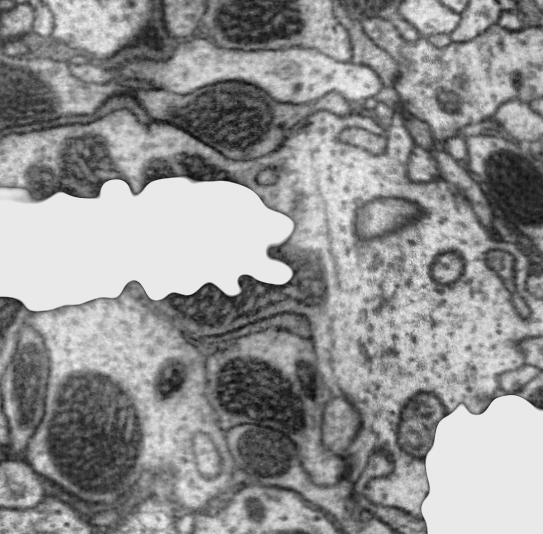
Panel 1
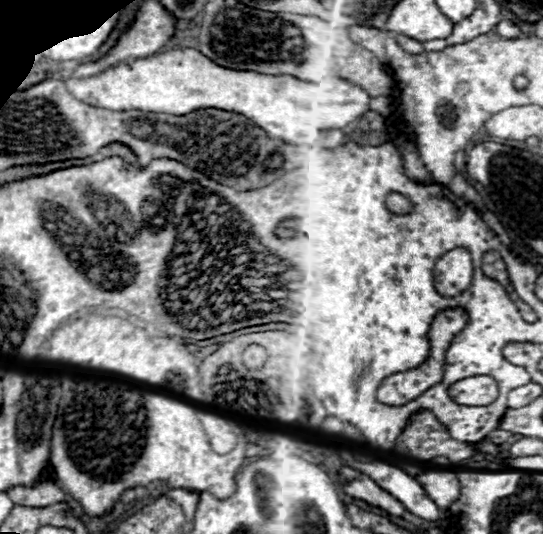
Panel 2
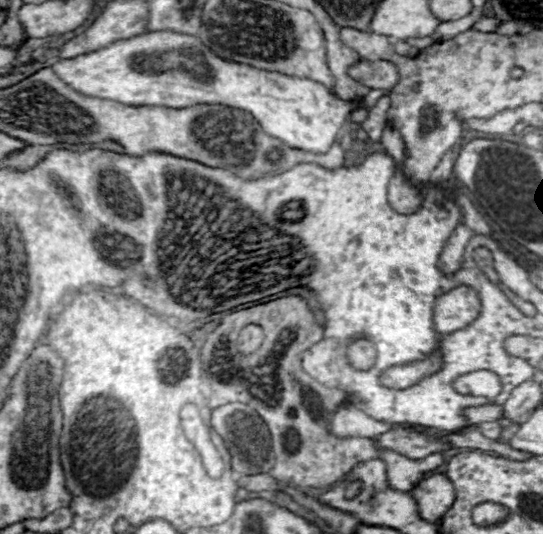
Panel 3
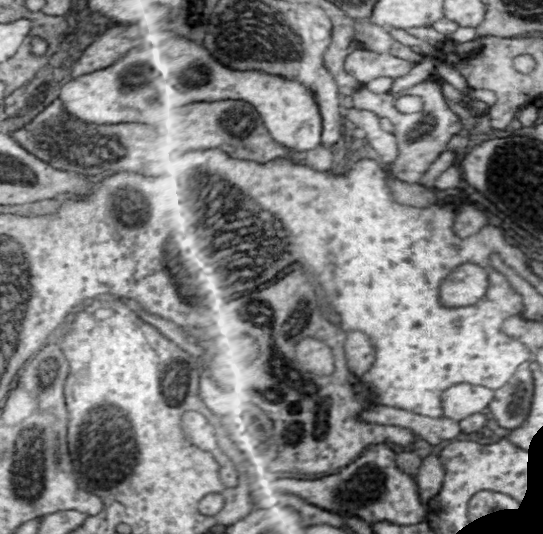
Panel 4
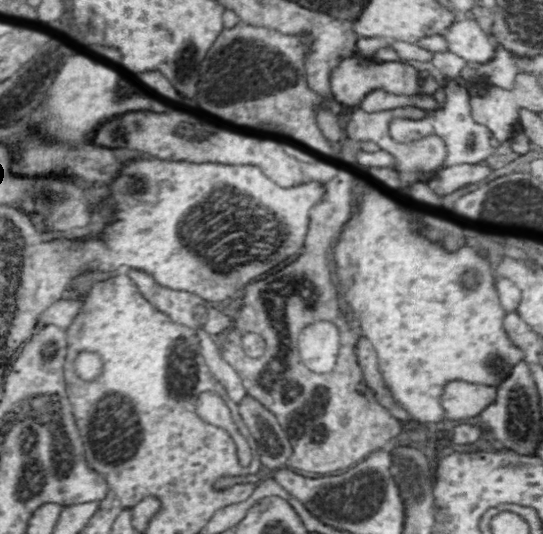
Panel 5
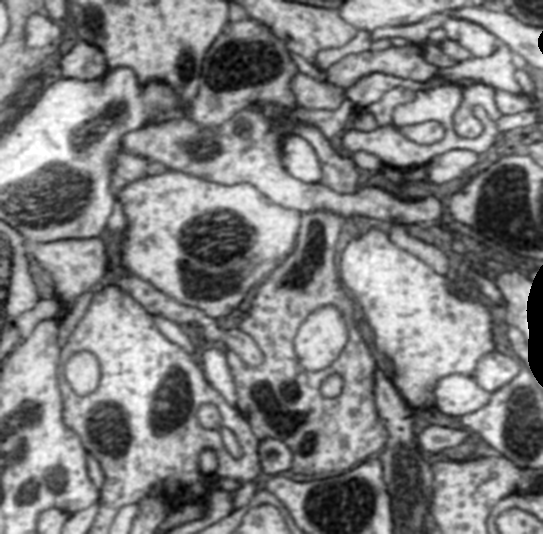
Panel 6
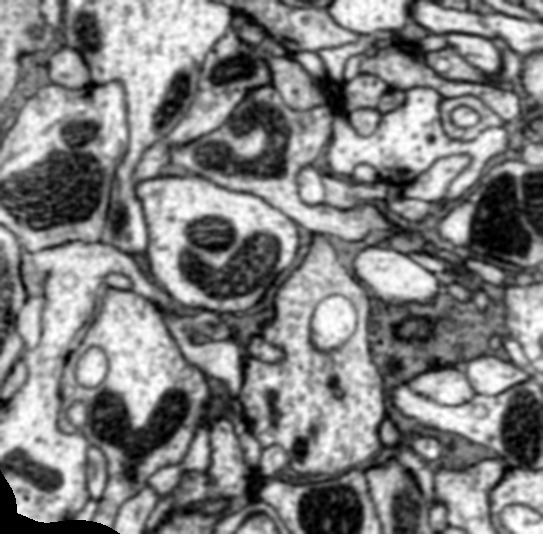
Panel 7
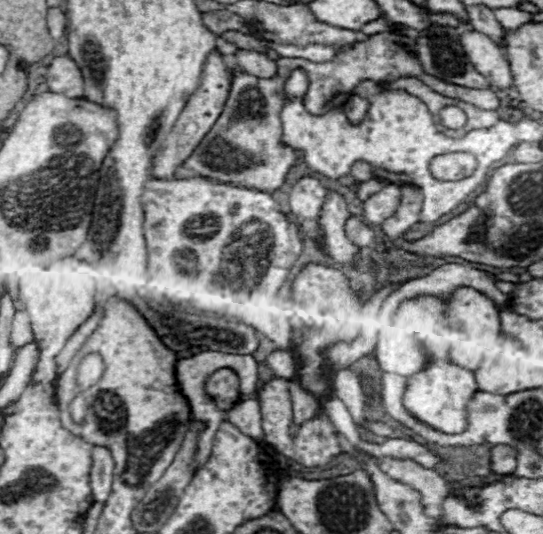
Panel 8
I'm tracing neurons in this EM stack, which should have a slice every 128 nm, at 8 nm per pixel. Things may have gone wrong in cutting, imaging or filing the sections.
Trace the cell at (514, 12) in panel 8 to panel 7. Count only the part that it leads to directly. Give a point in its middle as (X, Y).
(524, 37)

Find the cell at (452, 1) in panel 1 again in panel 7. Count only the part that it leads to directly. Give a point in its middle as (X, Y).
(480, 52)

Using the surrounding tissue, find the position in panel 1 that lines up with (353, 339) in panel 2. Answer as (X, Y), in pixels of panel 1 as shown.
(357, 320)

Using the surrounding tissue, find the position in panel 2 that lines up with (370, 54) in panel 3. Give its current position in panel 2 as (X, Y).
(379, 55)

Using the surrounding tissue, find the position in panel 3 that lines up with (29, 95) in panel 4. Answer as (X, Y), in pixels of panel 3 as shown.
(15, 76)

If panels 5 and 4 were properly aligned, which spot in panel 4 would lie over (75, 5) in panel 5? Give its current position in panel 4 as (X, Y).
(79, 5)

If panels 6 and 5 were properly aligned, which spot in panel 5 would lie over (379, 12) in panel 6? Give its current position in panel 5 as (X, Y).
(378, 20)

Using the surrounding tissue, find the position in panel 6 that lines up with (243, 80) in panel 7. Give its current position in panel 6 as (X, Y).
(242, 82)

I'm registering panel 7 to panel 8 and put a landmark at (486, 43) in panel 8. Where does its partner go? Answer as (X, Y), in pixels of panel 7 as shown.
(491, 48)

